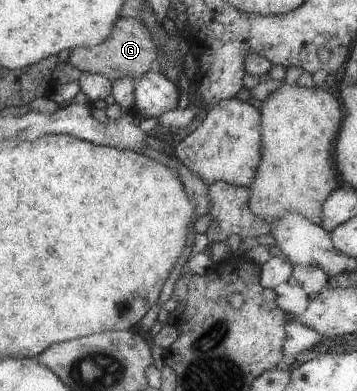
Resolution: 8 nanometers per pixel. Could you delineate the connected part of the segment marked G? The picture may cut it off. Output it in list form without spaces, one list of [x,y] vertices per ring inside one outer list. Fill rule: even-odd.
[[[138,17],[120,18],[104,43],[92,47],[74,48],[71,50],[68,62],[82,72],[104,74],[114,83],[120,77],[126,76],[140,79],[144,74],[154,70],[158,51],[156,41],[144,25],[144,21],[140,21]]]

